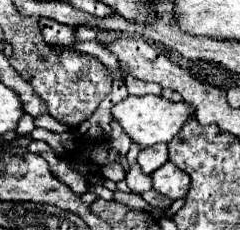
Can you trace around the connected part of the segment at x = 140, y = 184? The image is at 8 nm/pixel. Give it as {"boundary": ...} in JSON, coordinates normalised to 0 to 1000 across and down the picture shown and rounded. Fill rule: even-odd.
{"boundary":[[[579,717],[546,726],[546,743],[529,752],[521,787],[529,787],[529,804],[538,804],[538,822],[546,822],[554,839],[604,839],[604,830],[629,822],[629,765],[596,761],[596,752],[579,743]]]}

